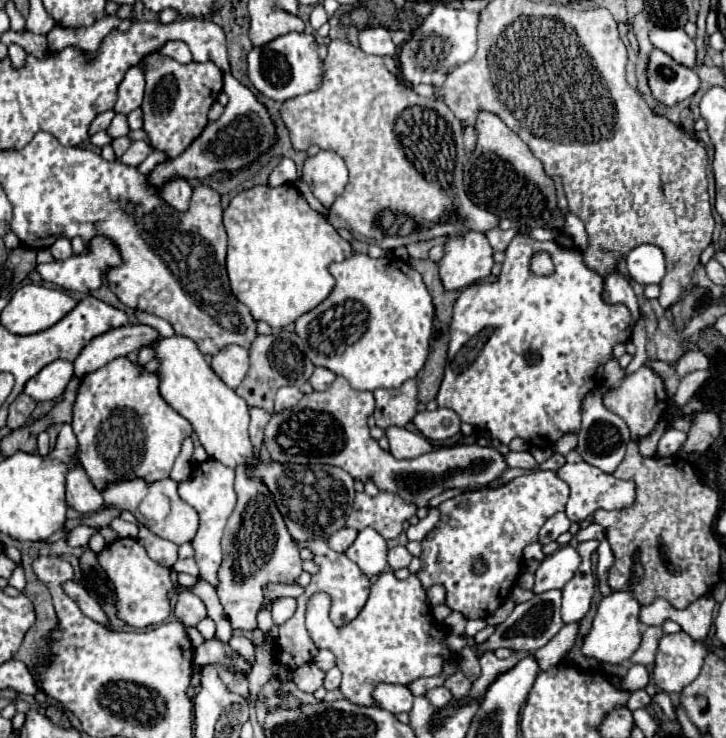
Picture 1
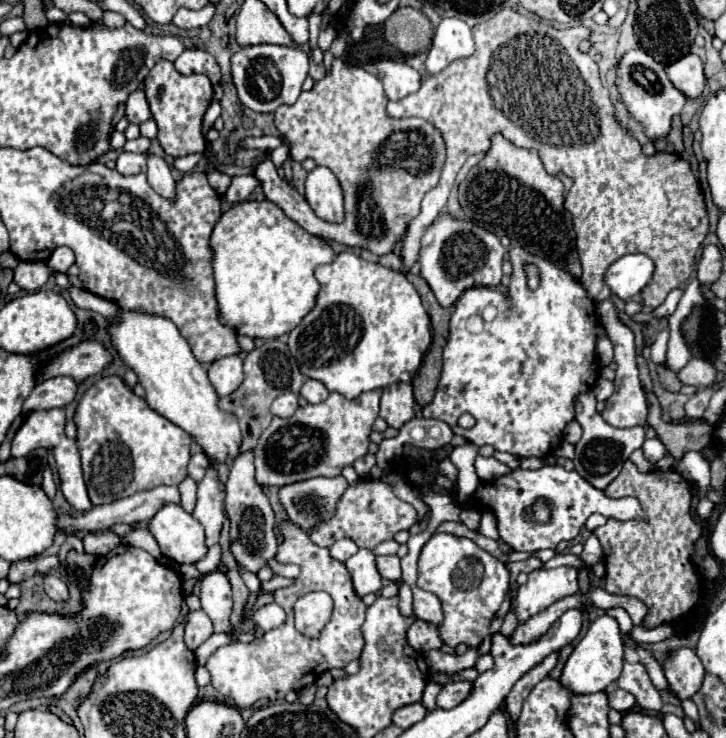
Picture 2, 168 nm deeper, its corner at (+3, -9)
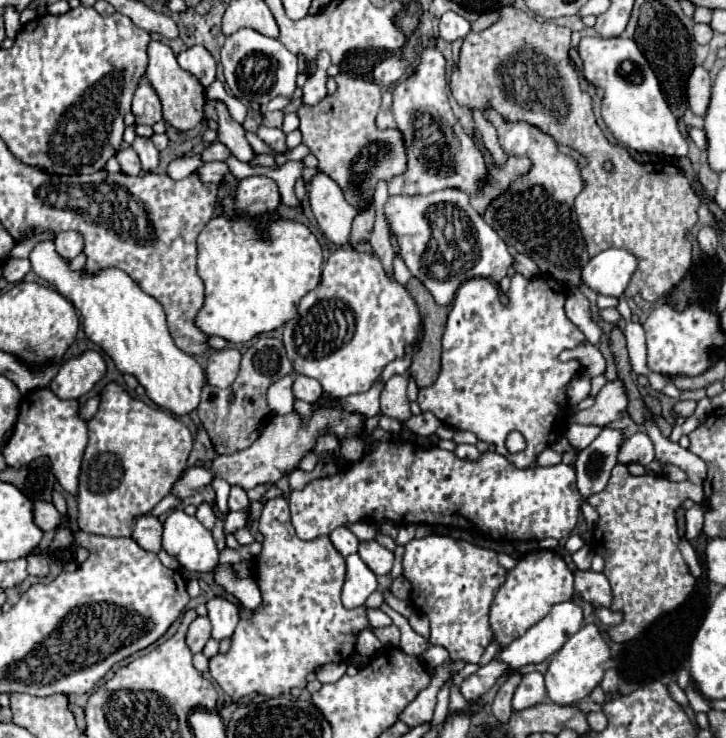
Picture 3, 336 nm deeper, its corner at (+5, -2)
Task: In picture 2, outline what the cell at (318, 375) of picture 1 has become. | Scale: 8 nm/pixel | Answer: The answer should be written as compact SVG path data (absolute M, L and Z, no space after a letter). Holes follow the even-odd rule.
M306 380L306 382L302 384L302 388L300 388L300 396L302 396L306 402L310 402L310 404L318 404L318 402L326 400L328 394L330 394L330 392L326 390L326 386L324 386L322 382L318 382L318 380Z

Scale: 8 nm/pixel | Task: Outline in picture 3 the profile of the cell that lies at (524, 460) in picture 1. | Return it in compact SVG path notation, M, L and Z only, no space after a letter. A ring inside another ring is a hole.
M458 445L454 449L454 453L460 457L460 459L466 459L466 461L478 461L482 457L482 453L476 449L476 445Z

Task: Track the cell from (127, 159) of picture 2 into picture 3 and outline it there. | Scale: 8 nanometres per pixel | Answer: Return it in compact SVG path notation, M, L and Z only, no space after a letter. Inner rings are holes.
M132 147L120 149L120 151L116 153L116 159L118 159L118 163L120 163L122 173L126 173L126 175L140 175L140 173L142 173L138 153L136 153Z

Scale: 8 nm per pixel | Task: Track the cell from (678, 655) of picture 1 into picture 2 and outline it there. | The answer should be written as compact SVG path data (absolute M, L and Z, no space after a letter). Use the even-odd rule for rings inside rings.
M680 648L666 658L664 674L666 674L666 680L670 682L670 690L680 700L686 700L700 690L706 670L690 648Z

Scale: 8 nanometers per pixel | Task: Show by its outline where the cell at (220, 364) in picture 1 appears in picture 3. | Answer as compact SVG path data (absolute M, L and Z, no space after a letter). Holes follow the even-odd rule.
M222 349L212 351L206 367L208 383L214 387L228 387L238 375L240 369L240 351L238 349Z

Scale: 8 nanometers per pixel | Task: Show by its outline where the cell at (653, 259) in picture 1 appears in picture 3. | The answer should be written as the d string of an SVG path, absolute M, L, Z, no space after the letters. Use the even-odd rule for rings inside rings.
M606 249L592 257L582 269L582 281L596 293L620 297L634 271L638 269L638 259L626 249Z

